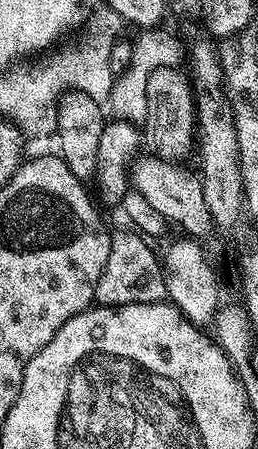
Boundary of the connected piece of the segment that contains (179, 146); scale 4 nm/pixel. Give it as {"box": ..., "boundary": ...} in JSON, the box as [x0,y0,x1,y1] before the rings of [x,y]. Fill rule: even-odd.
{"box":[142,67,196,163],"boundary":[[[166,67],[153,69],[148,74],[145,87],[147,97],[147,115],[144,120],[142,132],[145,144],[157,158],[166,162],[180,163],[196,145],[196,123],[191,118],[190,93],[187,76],[181,70]],[[190,115],[190,119],[188,118]]]}

